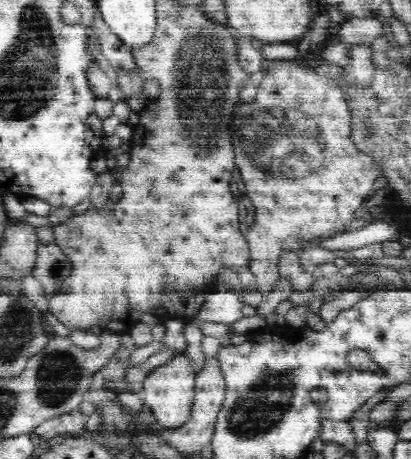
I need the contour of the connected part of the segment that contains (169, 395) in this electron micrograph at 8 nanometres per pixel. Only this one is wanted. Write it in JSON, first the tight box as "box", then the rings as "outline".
{"box":[139,355,197,429],"outline":[[[175,355],[165,365],[153,369],[144,379],[143,388],[139,393],[162,429],[181,427],[187,423],[194,401],[195,383],[193,383],[193,379],[196,378],[195,375],[197,375],[197,371],[195,371],[195,367],[191,367],[190,358]]]}

